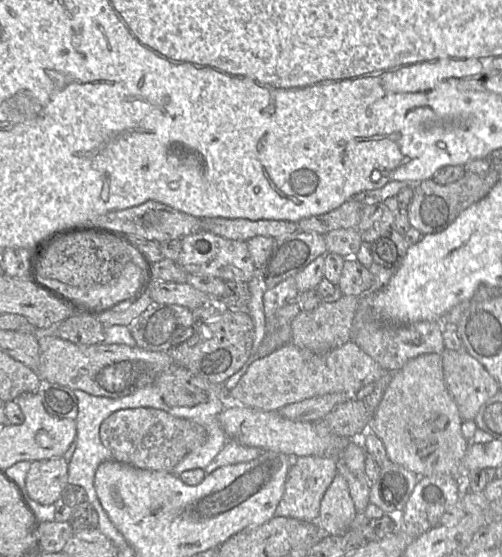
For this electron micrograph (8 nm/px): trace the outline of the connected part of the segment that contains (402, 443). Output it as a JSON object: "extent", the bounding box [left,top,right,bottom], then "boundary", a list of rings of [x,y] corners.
{"extent":[366,354,470,477],"boundary":[[[422,354],[410,359],[402,368],[393,372],[366,432],[374,434],[381,440],[390,462],[405,467],[419,477],[435,475],[457,477],[462,473],[461,462],[470,445],[462,434],[461,423],[457,405],[445,384],[441,355]]]}

